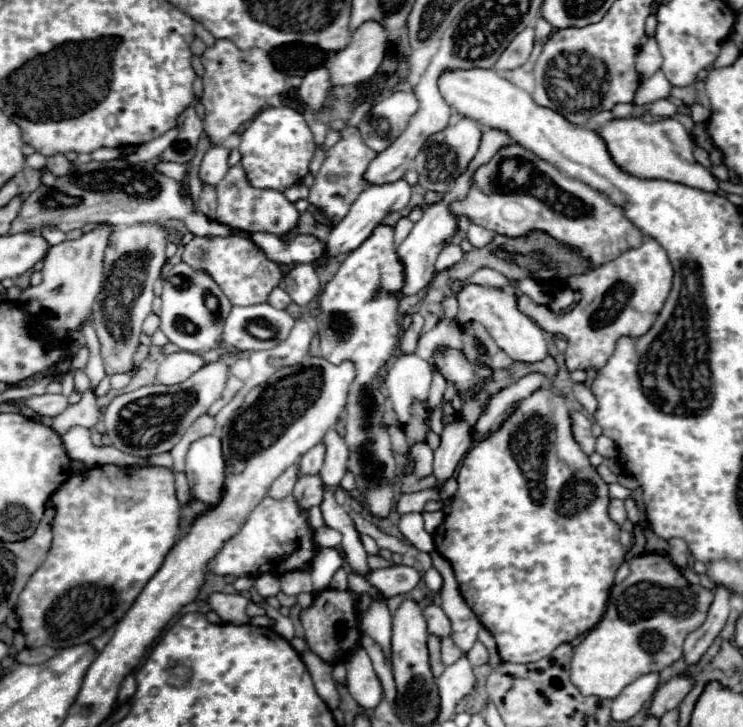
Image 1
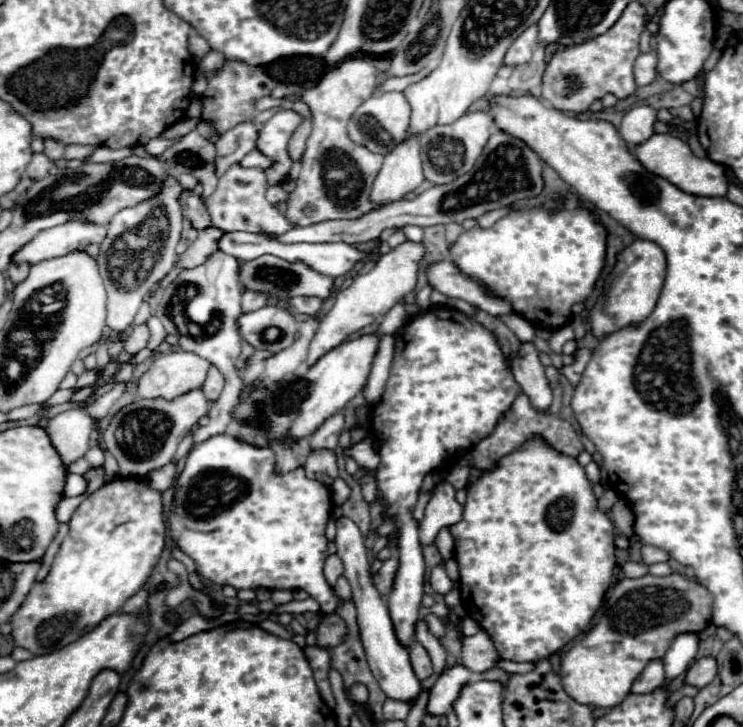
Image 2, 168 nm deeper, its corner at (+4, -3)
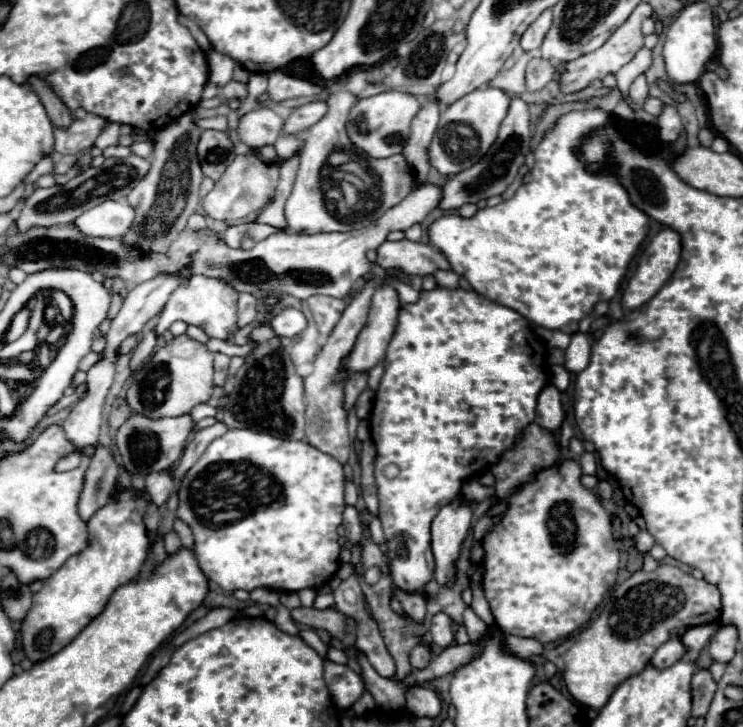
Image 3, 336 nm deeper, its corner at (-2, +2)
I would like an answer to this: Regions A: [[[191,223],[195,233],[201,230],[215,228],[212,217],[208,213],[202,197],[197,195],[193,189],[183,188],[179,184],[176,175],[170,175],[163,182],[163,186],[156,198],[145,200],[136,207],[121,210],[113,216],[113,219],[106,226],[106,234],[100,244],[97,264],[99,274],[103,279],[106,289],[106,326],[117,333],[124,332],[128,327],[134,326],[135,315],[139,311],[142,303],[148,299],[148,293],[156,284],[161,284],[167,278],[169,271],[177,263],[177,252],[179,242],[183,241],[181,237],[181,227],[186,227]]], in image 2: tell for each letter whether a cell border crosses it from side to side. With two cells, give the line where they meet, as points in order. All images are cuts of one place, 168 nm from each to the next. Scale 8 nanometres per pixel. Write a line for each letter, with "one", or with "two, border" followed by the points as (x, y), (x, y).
A: two, border (183, 188), (177, 195), (177, 201), (185, 223)

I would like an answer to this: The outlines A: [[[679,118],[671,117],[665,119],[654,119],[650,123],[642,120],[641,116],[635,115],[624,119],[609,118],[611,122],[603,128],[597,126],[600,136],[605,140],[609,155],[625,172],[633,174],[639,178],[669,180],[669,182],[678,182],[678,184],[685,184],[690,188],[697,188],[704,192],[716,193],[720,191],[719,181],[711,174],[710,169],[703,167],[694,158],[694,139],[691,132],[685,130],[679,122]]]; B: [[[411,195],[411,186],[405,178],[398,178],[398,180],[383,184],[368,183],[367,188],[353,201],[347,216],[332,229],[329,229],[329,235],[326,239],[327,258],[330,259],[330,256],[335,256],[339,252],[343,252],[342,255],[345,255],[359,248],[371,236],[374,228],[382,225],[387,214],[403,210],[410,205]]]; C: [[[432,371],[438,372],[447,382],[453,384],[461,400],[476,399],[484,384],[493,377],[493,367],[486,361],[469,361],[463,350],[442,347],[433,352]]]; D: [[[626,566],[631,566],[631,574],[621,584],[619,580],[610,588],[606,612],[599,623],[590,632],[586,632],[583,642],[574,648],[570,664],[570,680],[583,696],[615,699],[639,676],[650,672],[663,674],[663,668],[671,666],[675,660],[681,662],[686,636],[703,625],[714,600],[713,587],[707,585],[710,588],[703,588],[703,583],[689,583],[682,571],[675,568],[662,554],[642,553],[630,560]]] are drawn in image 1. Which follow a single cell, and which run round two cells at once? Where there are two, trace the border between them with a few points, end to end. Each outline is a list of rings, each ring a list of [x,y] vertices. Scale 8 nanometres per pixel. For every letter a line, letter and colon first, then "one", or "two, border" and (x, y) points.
A: one
B: one
C: one
D: one

